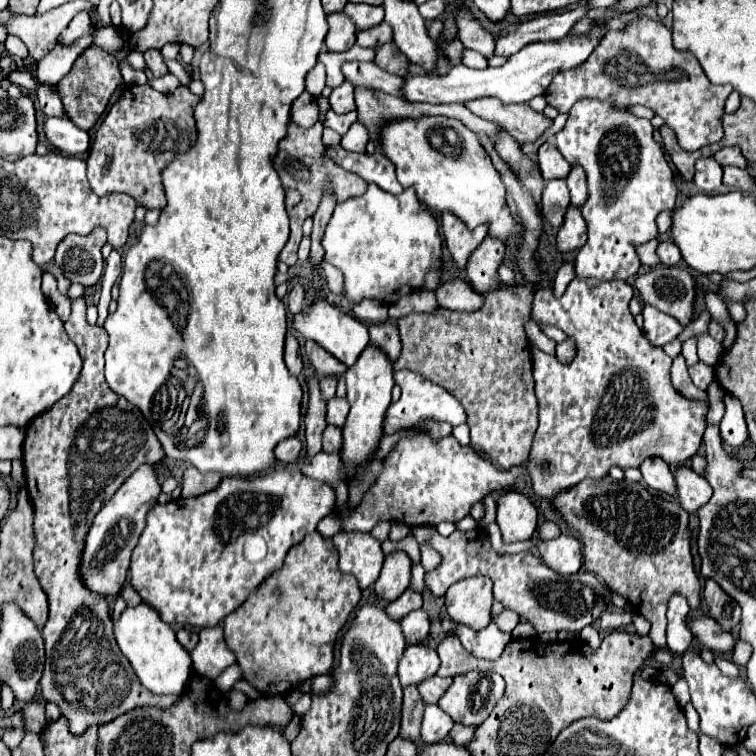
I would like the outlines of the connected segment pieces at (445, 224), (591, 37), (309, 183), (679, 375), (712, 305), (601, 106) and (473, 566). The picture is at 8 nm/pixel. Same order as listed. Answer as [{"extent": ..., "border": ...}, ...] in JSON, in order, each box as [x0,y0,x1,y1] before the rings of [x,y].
[{"extent":[442,212,488,268],"border":[[[444,212],[442,214],[442,232],[444,232],[446,250],[452,256],[454,264],[458,268],[466,268],[470,254],[480,246],[480,242],[488,234],[488,226],[478,226],[476,230],[470,232],[462,220],[458,220],[450,212]]]},{"extent":[402,26,606,104],"border":[[[596,26],[588,36],[566,36],[558,42],[532,42],[524,46],[518,54],[508,58],[508,62],[500,68],[486,68],[486,70],[474,70],[464,64],[452,66],[452,70],[444,76],[408,76],[406,84],[402,88],[404,98],[408,102],[430,102],[430,104],[450,104],[450,102],[470,102],[476,98],[496,96],[504,104],[512,102],[528,102],[534,96],[540,96],[548,90],[552,78],[560,70],[568,70],[574,66],[580,66],[592,52],[592,48],[598,44],[606,30]]]},{"extent":[272,122,368,266],"border":[[[290,122],[288,124],[288,134],[280,140],[278,152],[272,160],[274,170],[276,170],[276,174],[282,182],[284,192],[286,192],[286,204],[288,204],[286,210],[288,210],[288,216],[290,216],[290,238],[288,238],[286,246],[282,248],[280,256],[278,256],[278,260],[282,260],[288,266],[296,264],[296,250],[298,250],[298,244],[300,244],[300,238],[302,238],[302,222],[304,222],[306,216],[312,216],[316,212],[326,178],[330,176],[338,202],[348,200],[348,196],[364,194],[366,186],[368,186],[368,184],[364,184],[364,180],[360,180],[360,176],[356,176],[352,172],[346,172],[344,168],[340,168],[332,160],[324,158],[324,146],[322,146],[320,138],[322,138],[322,124],[314,124],[312,128],[304,130],[304,128],[298,128],[296,124]]]},{"extent":[672,354,708,402],"border":[[[682,354],[674,358],[674,364],[672,364],[672,384],[674,384],[674,388],[676,388],[682,396],[686,396],[686,398],[704,400],[704,402],[708,400],[706,392],[700,392],[700,390],[692,384],[692,380],[690,380],[690,376],[688,376],[688,370],[686,370],[686,360],[684,360]]]},{"extent":[706,291,736,350],"border":[[[710,291],[706,292],[706,308],[711,316],[723,325],[726,336],[722,346],[727,350],[736,339],[736,323],[731,318],[726,303],[718,294]]]},{"extent":[554,98,678,280],"border":[[[588,98],[588,100],[580,100],[572,106],[566,126],[554,136],[556,148],[560,150],[560,154],[572,166],[582,166],[588,176],[590,196],[584,204],[586,210],[580,208],[586,224],[588,224],[588,240],[578,250],[576,260],[574,260],[576,274],[580,278],[628,280],[630,276],[634,276],[640,268],[640,258],[638,258],[636,248],[658,236],[656,216],[662,210],[672,210],[676,206],[678,188],[674,184],[674,174],[664,158],[660,144],[652,138],[652,132],[654,132],[654,128],[650,124],[650,120],[636,118],[626,108],[616,108],[610,102],[600,102],[600,100]]]},{"extent":[414,526,612,634],"border":[[[414,526],[414,538],[418,544],[428,544],[430,548],[442,554],[442,564],[426,574],[426,588],[432,590],[434,596],[442,596],[450,584],[468,578],[468,576],[488,576],[494,582],[494,598],[500,600],[506,608],[516,610],[520,616],[528,618],[540,632],[572,632],[578,634],[584,626],[592,624],[600,618],[604,610],[612,606],[612,592],[610,588],[600,582],[590,572],[578,572],[574,576],[562,576],[550,570],[546,564],[540,564],[538,556],[532,552],[518,552],[518,554],[498,554],[482,528],[474,528],[470,532],[454,530],[450,536],[440,536],[434,526]]]}]

